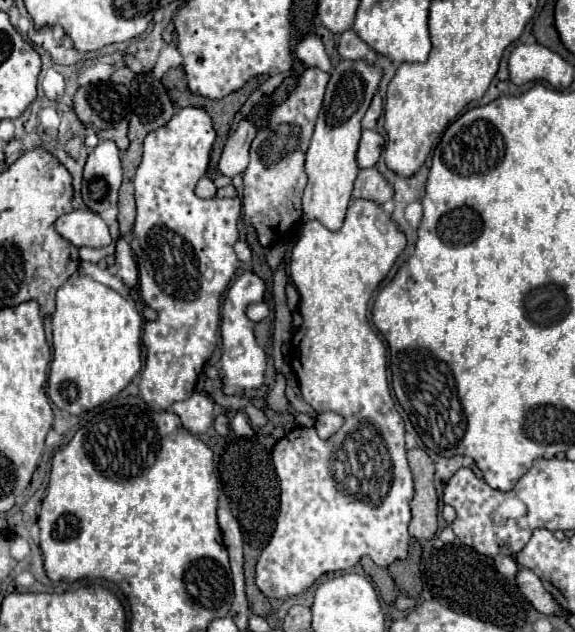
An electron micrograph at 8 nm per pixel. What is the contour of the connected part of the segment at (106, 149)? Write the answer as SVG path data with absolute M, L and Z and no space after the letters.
M113 140L99 142L83 170L83 202L93 212L103 212L117 206L117 192L121 186L121 158Z

